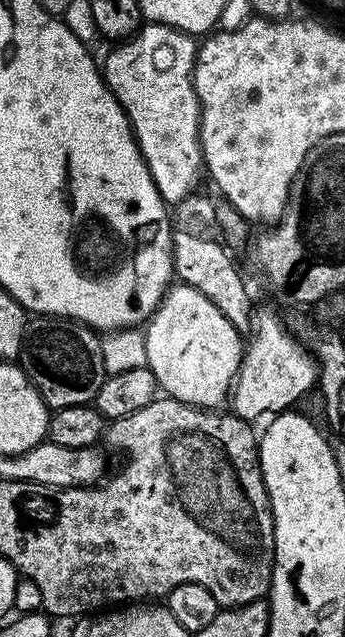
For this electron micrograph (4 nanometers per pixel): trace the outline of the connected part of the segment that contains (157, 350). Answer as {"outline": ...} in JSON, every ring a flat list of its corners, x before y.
{"outline":[[182,283,172,284,154,317,145,325,147,368,153,371,160,390,166,396,215,411,228,400,239,365,243,361,245,341,233,323,201,291]]}

